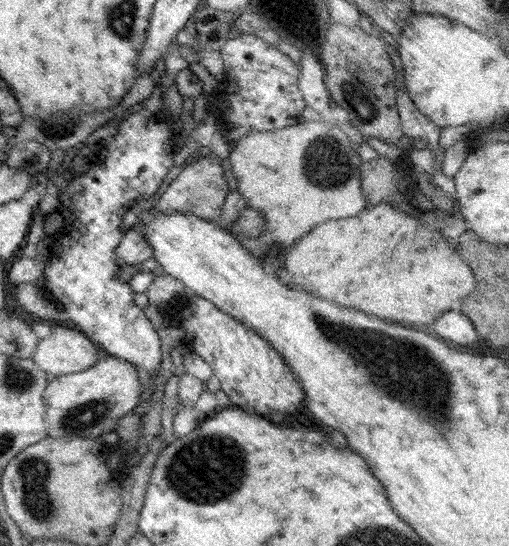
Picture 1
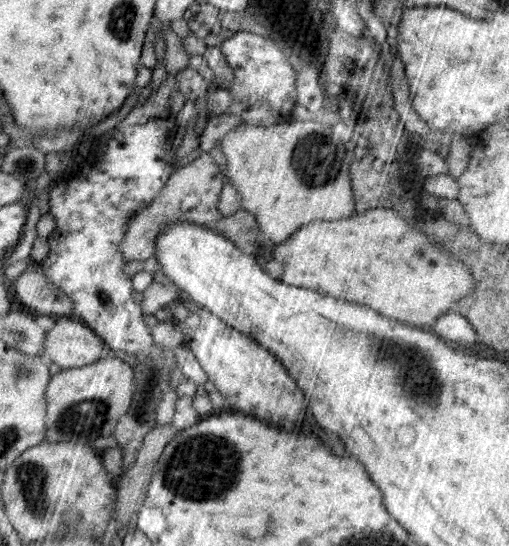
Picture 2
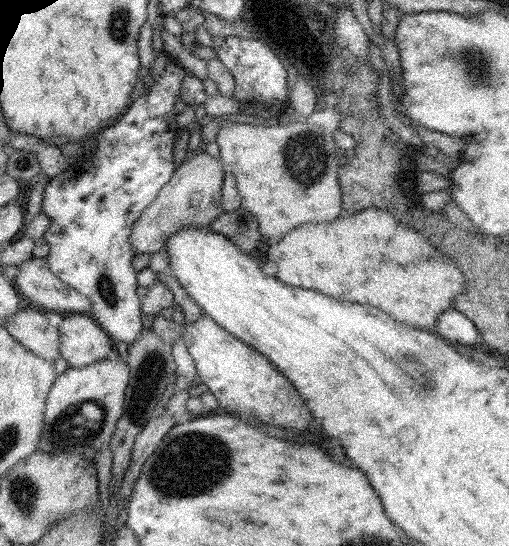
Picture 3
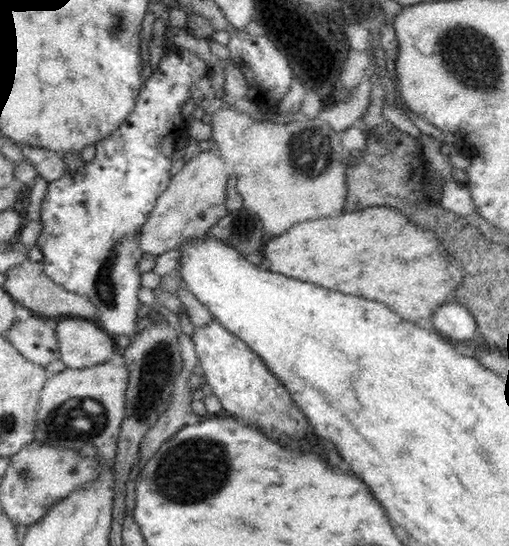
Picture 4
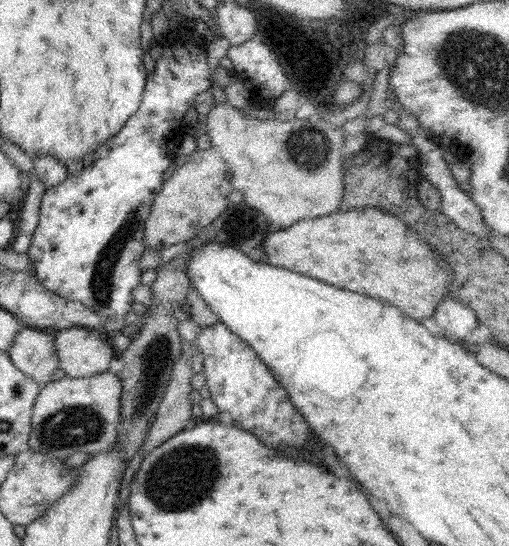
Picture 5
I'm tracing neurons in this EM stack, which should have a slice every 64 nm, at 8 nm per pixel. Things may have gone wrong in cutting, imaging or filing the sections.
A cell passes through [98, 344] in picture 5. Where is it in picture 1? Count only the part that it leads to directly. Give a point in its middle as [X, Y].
[65, 353]

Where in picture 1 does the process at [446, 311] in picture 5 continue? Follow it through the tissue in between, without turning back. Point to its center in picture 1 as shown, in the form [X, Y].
[455, 326]

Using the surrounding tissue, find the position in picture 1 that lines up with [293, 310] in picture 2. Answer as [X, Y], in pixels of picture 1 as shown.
[292, 311]

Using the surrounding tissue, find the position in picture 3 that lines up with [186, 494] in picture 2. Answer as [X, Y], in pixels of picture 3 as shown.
[176, 489]

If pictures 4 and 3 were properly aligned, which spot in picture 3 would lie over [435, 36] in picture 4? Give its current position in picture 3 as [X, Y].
[439, 45]

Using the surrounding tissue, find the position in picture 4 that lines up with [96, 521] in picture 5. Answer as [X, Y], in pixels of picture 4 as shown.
[98, 517]

